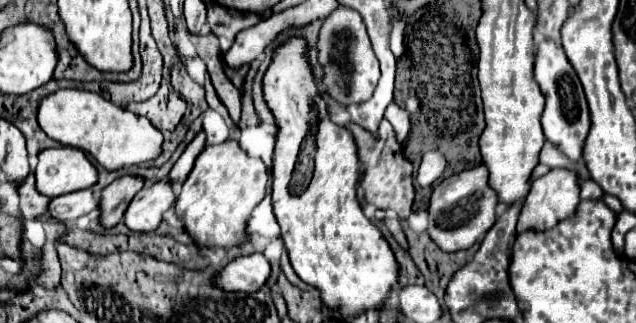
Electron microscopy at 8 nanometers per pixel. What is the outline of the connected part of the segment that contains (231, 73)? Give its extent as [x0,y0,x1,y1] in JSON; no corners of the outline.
[223,64,249,92]

